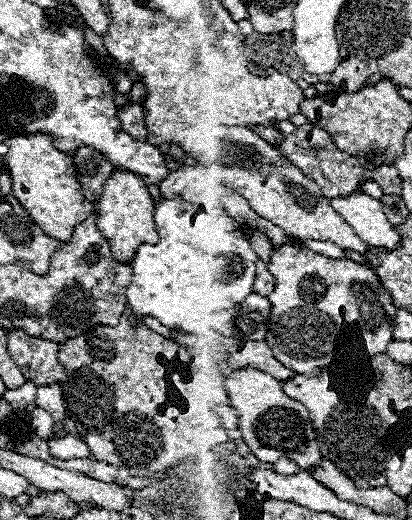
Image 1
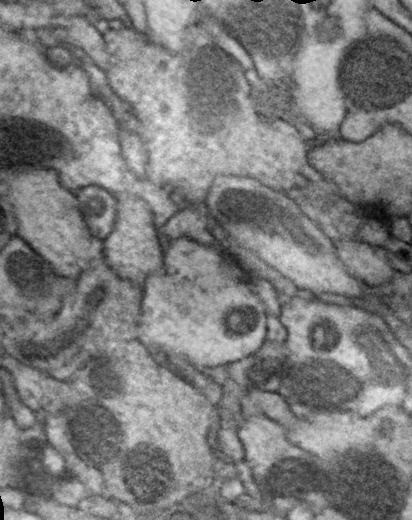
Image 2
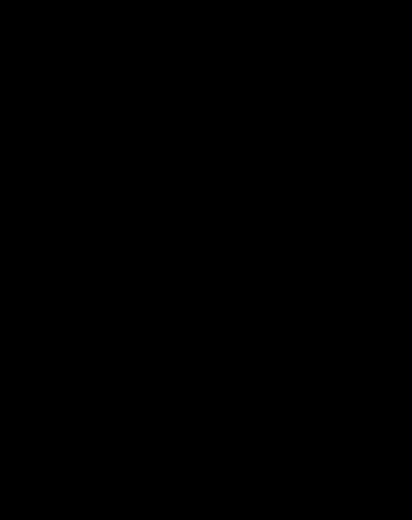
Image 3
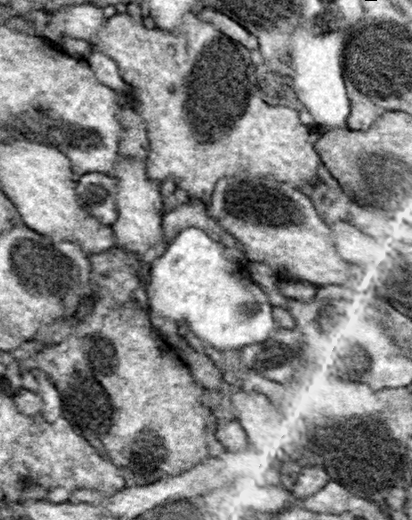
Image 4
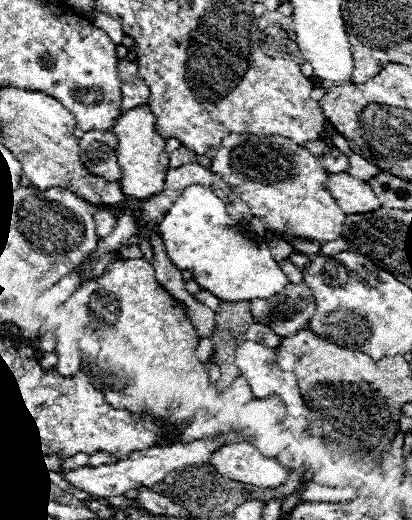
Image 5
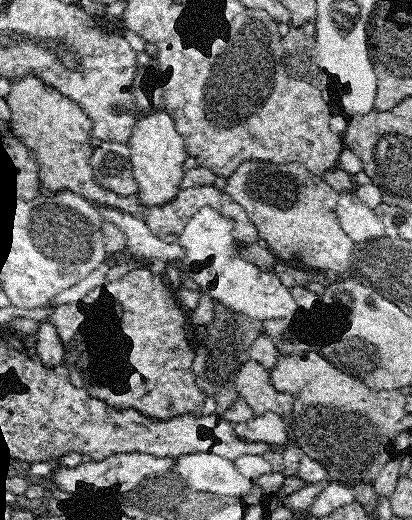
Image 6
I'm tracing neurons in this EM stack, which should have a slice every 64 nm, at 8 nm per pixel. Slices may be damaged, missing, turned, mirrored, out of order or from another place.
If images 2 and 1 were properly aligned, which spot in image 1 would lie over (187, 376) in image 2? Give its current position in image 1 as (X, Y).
(178, 339)

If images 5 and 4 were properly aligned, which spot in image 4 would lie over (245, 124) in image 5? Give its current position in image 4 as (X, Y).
(241, 170)

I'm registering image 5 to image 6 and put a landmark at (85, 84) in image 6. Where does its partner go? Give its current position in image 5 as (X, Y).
(61, 76)

